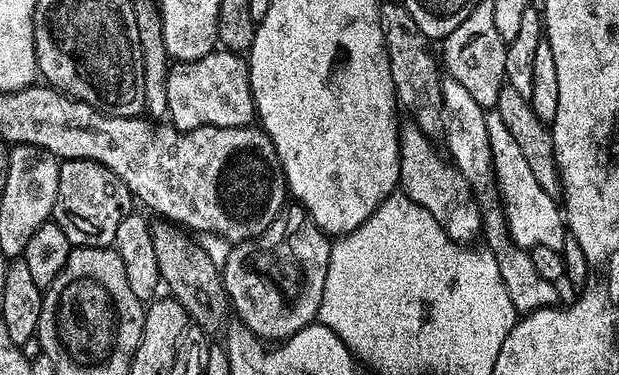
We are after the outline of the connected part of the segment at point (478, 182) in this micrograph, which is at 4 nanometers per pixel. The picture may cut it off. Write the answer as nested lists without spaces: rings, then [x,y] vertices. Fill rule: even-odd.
[[[448,78],[440,81],[439,107],[441,109],[441,127],[445,144],[449,147],[448,159],[457,173],[469,184],[469,193],[479,209],[479,228],[485,232],[488,251],[496,258],[499,266],[499,278],[503,278],[503,286],[507,286],[507,294],[511,294],[511,302],[518,313],[528,314],[558,303],[558,285],[535,270],[528,251],[520,248],[509,236],[509,221],[505,218],[505,210],[501,203],[501,194],[497,191],[493,175],[493,155],[485,122],[486,109],[481,108],[463,86],[459,86]]]

